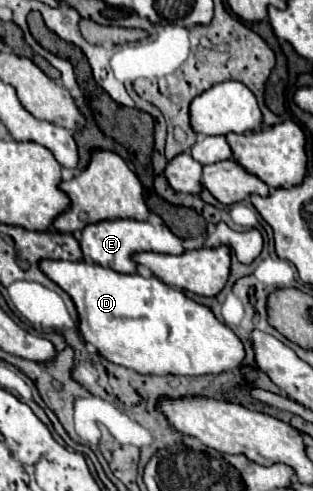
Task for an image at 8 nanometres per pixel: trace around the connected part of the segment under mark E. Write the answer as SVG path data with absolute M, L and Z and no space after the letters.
M106 220L106 222L90 224L82 230L80 246L86 260L92 260L104 268L112 268L122 274L136 272L138 264L132 260L132 256L138 252L160 252L160 254L186 252L182 240L176 234L172 234L166 224L152 224L152 222L138 222L138 220Z

